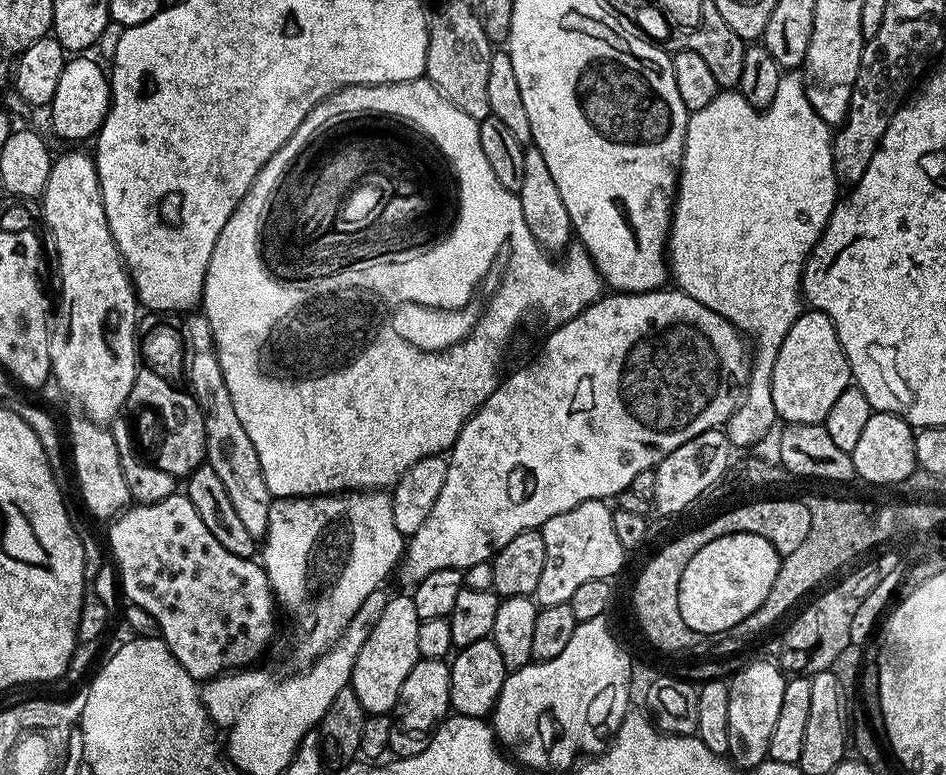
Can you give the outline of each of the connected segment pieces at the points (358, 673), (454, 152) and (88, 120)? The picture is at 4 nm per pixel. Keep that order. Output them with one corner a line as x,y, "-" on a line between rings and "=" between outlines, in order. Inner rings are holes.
411,595
389,597
385,610
382,610
382,617
375,623
370,637
366,638
352,671
350,686
365,713
384,714
391,713
395,709
402,682
406,680
407,674
410,674
410,670
420,657
418,654
420,622
=
426,78
407,80
406,82
398,82
397,84
359,84
353,88
343,88
341,92
335,92
333,96
327,96
321,104
314,106
314,110
310,110
310,114
306,114
302,126
298,126
298,130
296,131
294,137
295,147
291,143
282,146
282,150
278,150
278,154
274,158
270,158
270,162
266,162
266,166
262,166
258,178
252,183
250,190
244,195
242,202
234,210
232,217
226,222
226,226
222,226
222,234
218,234
218,242
214,246
214,254
210,258
208,269
206,270
202,312
203,315
208,317
208,321
212,327
214,351
218,362
222,366
222,374
226,378
226,390
230,390
230,398
234,402
234,411
237,412
238,418
242,421
242,426
245,428
250,442
254,442
254,450
258,454
258,462
262,466
262,478
266,478
266,486
273,498
283,498
286,496
331,496
337,492
351,492
353,490
391,489
400,481
402,474
406,474
406,470
410,470
410,466
414,466
414,462
418,462
427,456
439,456
447,453
451,449
452,443
458,438
462,426
480,409
482,402
486,402
486,398
490,398
490,394
494,394
496,385
501,383
502,380
500,359
504,356
504,347
507,346
508,339
512,336
512,331
523,322
524,316
530,315
531,312
537,312
548,323
548,326
565,324
566,322
570,322
570,318
574,318
579,312
586,310
586,306
590,306
595,300
600,299
602,295
600,271
596,268
596,264
592,260
592,255
583,246
569,247
566,255
563,257
563,259
565,258
564,264
559,264
556,261
559,259
550,258
549,253
540,247
539,242
534,238
534,234
530,234
530,229
526,226
526,218
522,218
522,206
520,205
519,195
506,190
506,186
502,186
502,182
498,182
497,176
494,175
494,170
490,170
490,162
486,162
486,154
482,154
482,142
478,142
479,129
480,125
477,120
470,118
470,114
462,114
462,110
458,110
458,106
454,106
454,102
450,102
444,97
-
314,142
356,144
360,148
360,152
356,156
354,176
364,182
364,180
368,180
372,176
382,174
382,176
376,178
376,182
378,182
378,200
384,200
384,202
382,204
378,202
378,206
372,208
364,218
348,220
346,216
342,216
342,208
334,208
324,196
310,196
306,190
296,188
296,158
300,158
302,154
308,156
310,148
320,148
-
404,216
428,216
428,220
432,220
432,224
428,224
428,228
432,228
432,240
424,240
424,248
420,248
420,252
412,252
412,256
408,256
408,252
404,252
404,256
400,256
400,252
396,252
396,224
404,222
=
84,54
69,59
62,70
62,78
58,78
58,90
54,90
54,98
50,105
52,111
52,128
64,140
84,140
95,137
108,117
108,109
112,107
112,86
107,71
99,68
101,65
95,59
87,60

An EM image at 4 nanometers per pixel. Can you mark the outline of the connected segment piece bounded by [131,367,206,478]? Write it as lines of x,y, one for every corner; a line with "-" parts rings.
141,367
136,373
131,399
140,404
149,404
156,408
160,420
164,423
164,441
160,444
160,453
154,456
154,463
166,474
177,478
187,478
206,460
206,426
204,409
192,397
192,393
173,381
154,374
149,368

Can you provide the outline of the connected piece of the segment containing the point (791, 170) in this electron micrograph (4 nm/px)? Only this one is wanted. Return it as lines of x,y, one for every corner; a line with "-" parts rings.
788,70
783,73
778,82
778,94
774,94
774,102
768,108
753,108
750,102
739,90
724,90
702,110
691,113
688,117
688,129
684,139
684,157
680,163
680,182
676,185
676,198
672,205
672,226
668,229
668,247
666,259
670,269
671,279
676,279
675,287
686,293
690,298
702,302
702,306
710,306
714,314
722,314
745,337
756,336
754,352
765,362
778,358
778,350
782,350
782,342
790,330
790,326
802,311
802,289
800,277
804,275
804,263
812,253
812,248
828,225
832,211
836,209
838,181
834,174
834,158
832,157
833,129
810,106
810,98
806,98
804,77
799,71

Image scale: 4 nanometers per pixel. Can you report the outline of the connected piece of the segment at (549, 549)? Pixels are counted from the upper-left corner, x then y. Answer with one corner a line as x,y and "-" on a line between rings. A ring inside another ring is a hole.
587,500
562,514
554,514
554,518
546,521
542,529
546,562
534,593
540,608
567,604
578,586
594,582
594,578
615,577
615,572
623,566
626,553
614,534
613,509
608,506
603,500

